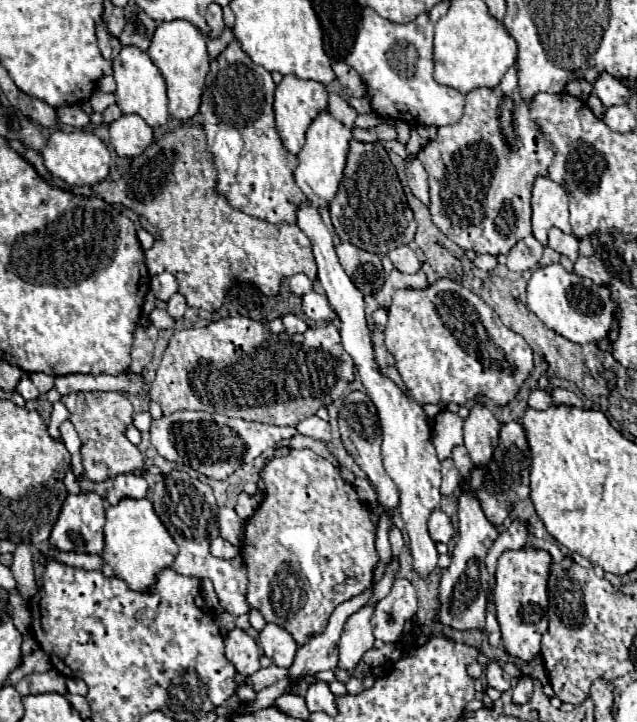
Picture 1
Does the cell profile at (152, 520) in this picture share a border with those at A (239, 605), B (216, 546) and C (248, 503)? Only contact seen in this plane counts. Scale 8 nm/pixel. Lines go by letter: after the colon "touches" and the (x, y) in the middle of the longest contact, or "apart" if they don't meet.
A: touches (165, 529)
B: apart
C: apart

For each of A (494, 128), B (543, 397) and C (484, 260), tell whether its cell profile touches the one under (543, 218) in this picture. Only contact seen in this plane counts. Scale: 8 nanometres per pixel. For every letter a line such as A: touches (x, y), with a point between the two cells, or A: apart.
A: touches (530, 201)
B: apart
C: apart

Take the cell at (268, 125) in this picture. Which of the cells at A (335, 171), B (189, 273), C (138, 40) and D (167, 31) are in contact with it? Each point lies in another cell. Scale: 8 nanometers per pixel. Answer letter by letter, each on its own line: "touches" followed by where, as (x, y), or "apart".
A: touches (295, 180)
B: touches (225, 197)
C: apart
D: touches (204, 85)

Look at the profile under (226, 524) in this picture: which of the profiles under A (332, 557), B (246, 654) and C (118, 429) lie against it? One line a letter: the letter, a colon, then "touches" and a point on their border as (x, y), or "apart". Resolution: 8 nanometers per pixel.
A: touches (243, 533)
B: apart
C: apart

